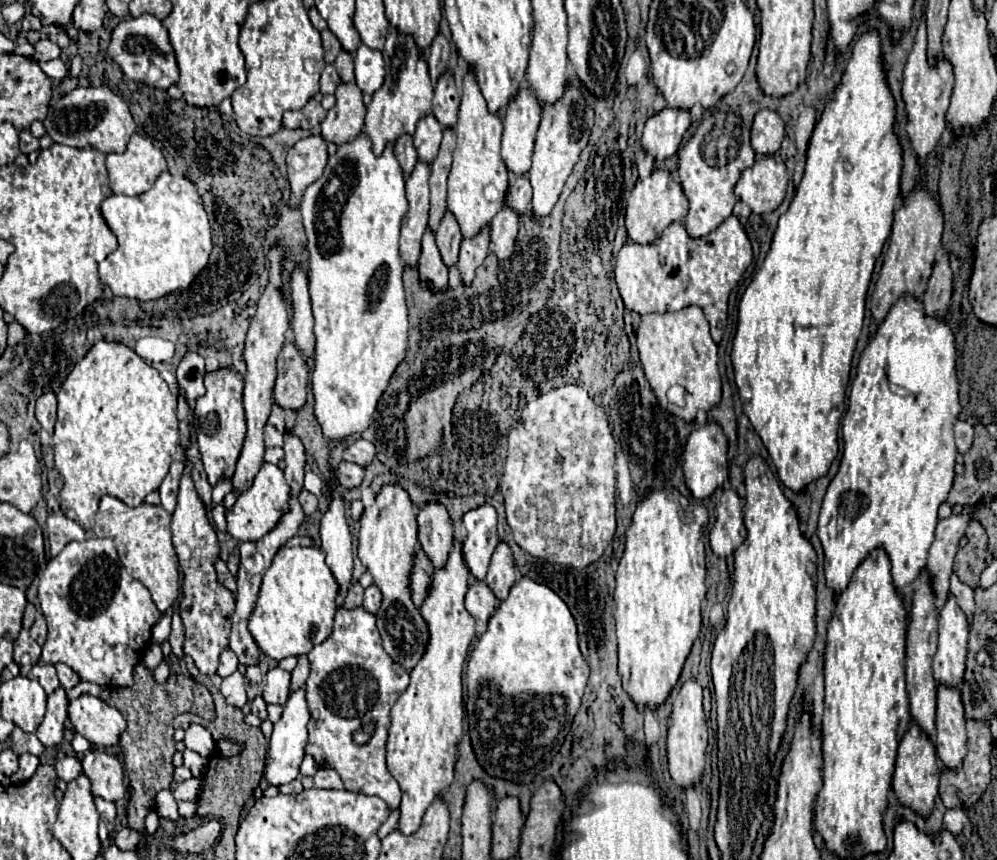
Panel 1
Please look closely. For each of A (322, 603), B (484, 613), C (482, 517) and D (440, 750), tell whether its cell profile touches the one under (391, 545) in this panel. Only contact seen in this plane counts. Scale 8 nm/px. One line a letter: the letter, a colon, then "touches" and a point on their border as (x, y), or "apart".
A: apart
B: apart
C: apart
D: touches (427, 642)

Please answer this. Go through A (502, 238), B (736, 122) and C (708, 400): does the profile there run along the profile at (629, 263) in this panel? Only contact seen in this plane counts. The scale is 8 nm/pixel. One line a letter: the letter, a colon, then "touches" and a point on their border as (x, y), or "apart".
A: apart
B: touches (706, 233)
C: touches (684, 307)

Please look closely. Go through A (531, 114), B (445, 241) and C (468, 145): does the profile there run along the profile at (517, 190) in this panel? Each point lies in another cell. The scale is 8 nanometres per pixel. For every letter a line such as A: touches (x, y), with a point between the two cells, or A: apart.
A: touches (518, 176)
B: apart
C: touches (506, 189)

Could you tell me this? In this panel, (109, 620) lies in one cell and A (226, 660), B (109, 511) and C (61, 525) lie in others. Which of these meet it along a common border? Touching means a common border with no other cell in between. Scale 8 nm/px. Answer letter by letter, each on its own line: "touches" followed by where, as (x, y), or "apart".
A: apart
B: touches (127, 570)
C: touches (68, 543)

